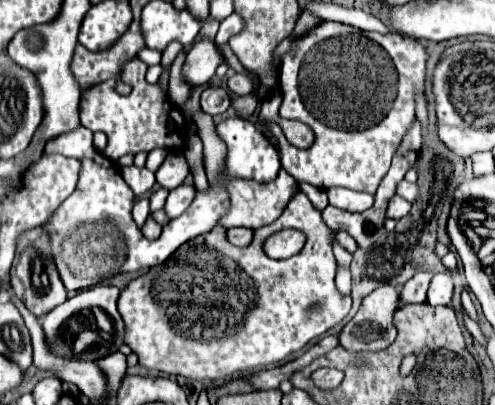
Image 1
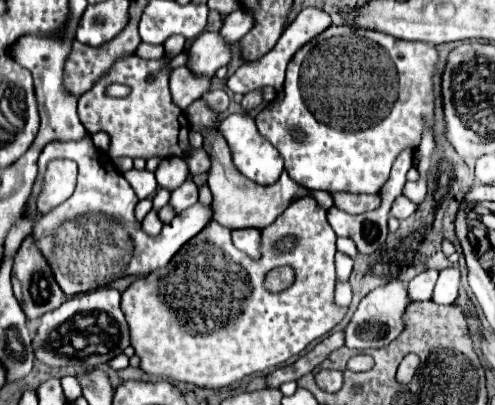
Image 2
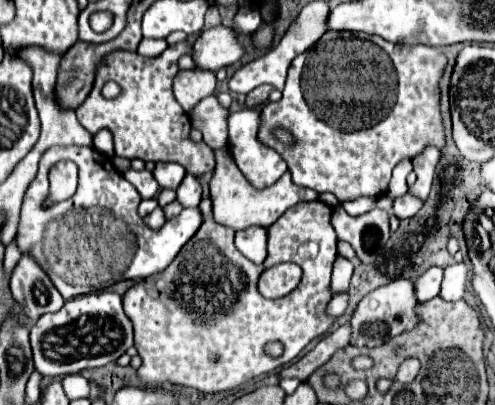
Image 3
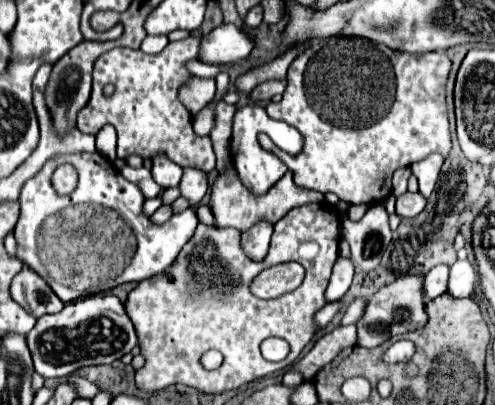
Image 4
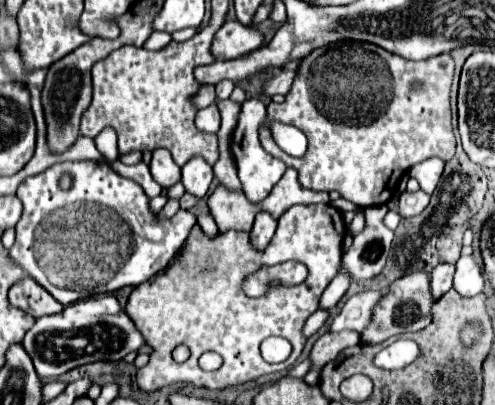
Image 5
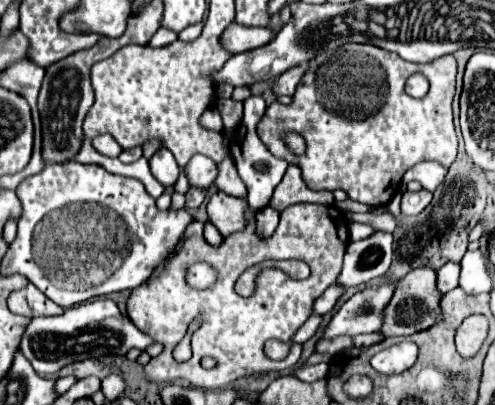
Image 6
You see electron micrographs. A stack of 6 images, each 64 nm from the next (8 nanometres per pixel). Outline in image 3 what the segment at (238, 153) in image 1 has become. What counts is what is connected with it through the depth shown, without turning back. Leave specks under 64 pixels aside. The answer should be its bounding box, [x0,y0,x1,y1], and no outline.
[228,108,288,190]

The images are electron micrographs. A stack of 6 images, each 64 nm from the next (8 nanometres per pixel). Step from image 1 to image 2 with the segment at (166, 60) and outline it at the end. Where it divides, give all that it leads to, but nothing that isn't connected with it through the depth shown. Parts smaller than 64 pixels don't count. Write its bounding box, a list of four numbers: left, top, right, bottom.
[164,36,184,56]

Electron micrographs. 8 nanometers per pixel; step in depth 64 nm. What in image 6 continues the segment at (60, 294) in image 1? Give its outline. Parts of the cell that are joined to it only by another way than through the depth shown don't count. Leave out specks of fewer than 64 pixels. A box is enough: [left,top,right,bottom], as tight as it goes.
[8,284,64,316]

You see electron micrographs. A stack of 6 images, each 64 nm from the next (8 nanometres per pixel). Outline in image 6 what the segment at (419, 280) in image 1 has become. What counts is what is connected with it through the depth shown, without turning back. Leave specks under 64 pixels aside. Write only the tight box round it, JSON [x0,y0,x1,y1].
[438,262,460,292]

